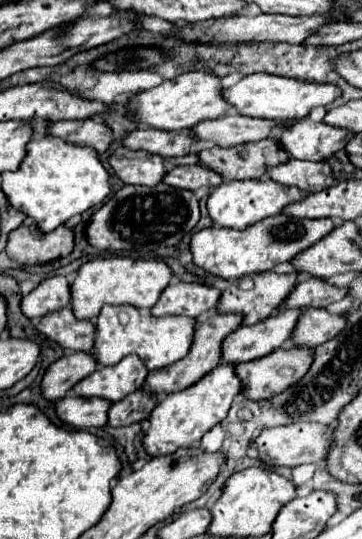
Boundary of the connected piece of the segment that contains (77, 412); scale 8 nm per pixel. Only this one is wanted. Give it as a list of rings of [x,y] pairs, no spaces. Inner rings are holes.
[[[65,395],[57,401],[57,415],[71,427],[91,429],[105,427],[111,403],[107,399],[79,399],[77,395]]]

